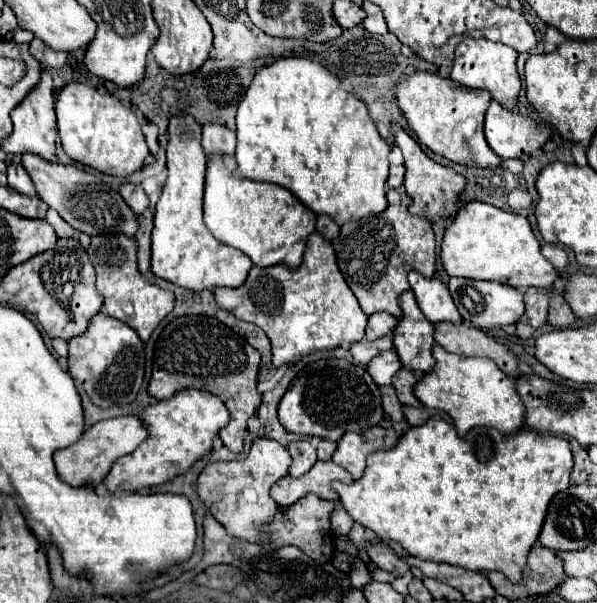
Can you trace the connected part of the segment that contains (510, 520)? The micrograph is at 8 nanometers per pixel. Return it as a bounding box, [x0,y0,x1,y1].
[332,415,572,583]

